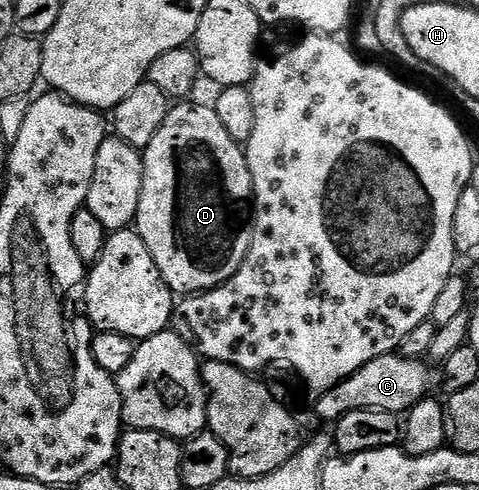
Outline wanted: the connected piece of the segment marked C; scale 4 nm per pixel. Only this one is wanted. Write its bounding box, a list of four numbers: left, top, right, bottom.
[316,353,432,421]

